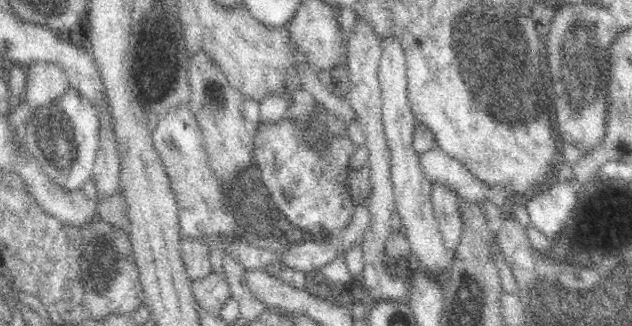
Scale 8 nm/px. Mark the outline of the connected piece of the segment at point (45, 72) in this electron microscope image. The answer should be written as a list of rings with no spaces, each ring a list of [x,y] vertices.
[[[34,62],[25,71],[25,90],[20,101],[32,112],[60,97],[69,84],[67,74],[56,62]]]

